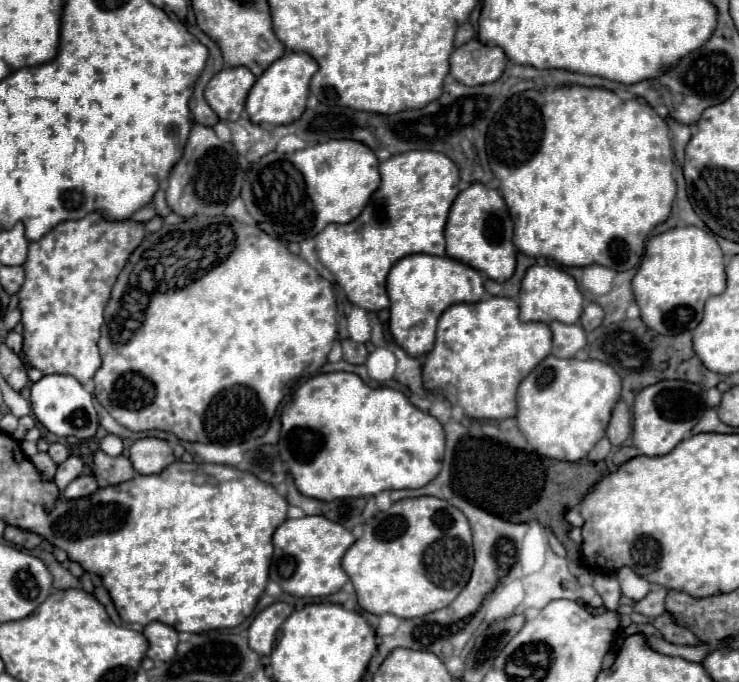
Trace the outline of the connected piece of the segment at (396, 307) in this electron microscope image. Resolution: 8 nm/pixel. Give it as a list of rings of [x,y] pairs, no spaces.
[[[408,255],[388,273],[386,291],[390,297],[390,333],[396,343],[412,357],[426,355],[434,347],[438,317],[454,303],[476,303],[484,297],[484,279],[480,271],[450,257]]]

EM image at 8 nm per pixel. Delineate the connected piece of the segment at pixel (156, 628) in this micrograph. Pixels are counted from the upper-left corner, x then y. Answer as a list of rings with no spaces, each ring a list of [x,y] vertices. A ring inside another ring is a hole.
[[[154,621],[144,627],[144,637],[148,639],[148,651],[146,657],[152,661],[170,661],[176,653],[178,645],[178,631],[170,625],[164,625],[160,621]]]

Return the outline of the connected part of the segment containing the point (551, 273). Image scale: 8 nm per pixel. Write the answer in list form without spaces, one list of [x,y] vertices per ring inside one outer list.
[[[532,265],[524,279],[518,293],[518,305],[520,305],[520,321],[564,321],[564,323],[578,323],[582,315],[582,293],[576,287],[576,281],[566,271],[552,267],[552,265]]]

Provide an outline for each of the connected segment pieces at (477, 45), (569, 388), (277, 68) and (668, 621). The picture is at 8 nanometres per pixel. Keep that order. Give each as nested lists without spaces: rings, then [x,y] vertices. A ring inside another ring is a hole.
[[[478,39],[454,49],[450,55],[450,75],[464,85],[484,85],[496,81],[506,67],[500,47],[482,45]]]
[[[548,355],[520,383],[516,393],[516,421],[526,441],[544,457],[580,461],[606,433],[614,403],[620,399],[618,373],[594,359],[558,359]]]
[[[294,51],[284,53],[284,57],[280,57],[280,61],[274,61],[252,85],[246,99],[246,113],[250,121],[268,125],[286,125],[300,119],[306,107],[308,83],[316,71],[318,63],[308,53],[294,53]]]
[[[668,613],[660,615],[656,621],[654,621],[654,627],[662,633],[662,637],[670,643],[676,643],[676,645],[696,645],[698,639],[696,635],[690,631],[690,629],[684,629],[682,625],[676,625],[676,621],[672,621],[672,617],[668,617]]]

